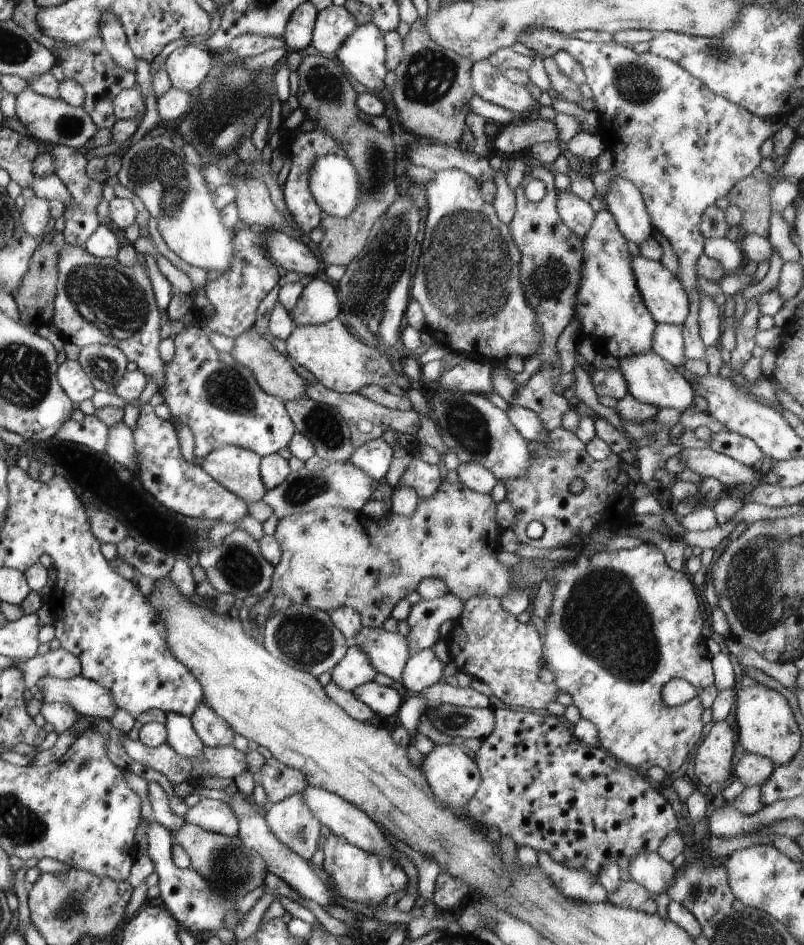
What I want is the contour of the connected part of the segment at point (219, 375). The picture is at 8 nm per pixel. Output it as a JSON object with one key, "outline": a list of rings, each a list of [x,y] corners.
{"outline":[[[240,225],[237,228],[235,237],[233,238],[233,243],[234,256],[232,257],[231,269],[228,269],[225,273],[219,275],[218,278],[214,278],[210,282],[207,282],[204,290],[202,290],[200,293],[200,297],[197,298],[198,303],[201,303],[201,296],[206,296],[206,298],[212,303],[213,313],[199,312],[193,318],[194,323],[188,325],[186,328],[184,328],[184,330],[182,330],[179,334],[175,336],[175,338],[173,339],[175,344],[174,358],[173,360],[170,360],[170,362],[167,362],[165,364],[165,385],[160,390],[158,390],[158,392],[164,397],[164,402],[166,402],[166,406],[170,408],[172,416],[171,421],[173,422],[174,426],[176,426],[177,424],[184,424],[184,426],[188,425],[190,427],[190,430],[192,431],[192,434],[195,438],[194,456],[198,458],[198,462],[202,462],[202,460],[204,460],[205,456],[209,452],[223,447],[224,445],[232,445],[251,450],[252,452],[259,454],[262,458],[277,453],[280,448],[284,448],[284,446],[287,446],[288,442],[290,442],[290,439],[292,438],[292,435],[297,431],[295,424],[292,422],[292,419],[290,418],[290,415],[286,410],[285,401],[283,401],[281,398],[269,395],[267,392],[264,392],[260,388],[260,386],[258,386],[255,376],[252,374],[252,371],[249,368],[242,366],[231,355],[231,353],[220,352],[214,347],[214,345],[212,345],[212,343],[210,343],[210,334],[216,334],[216,332],[219,332],[220,334],[224,335],[237,336],[245,330],[252,328],[253,323],[256,322],[256,310],[258,308],[258,304],[260,304],[260,302],[262,302],[264,298],[267,298],[269,294],[268,292],[270,292],[270,290],[272,290],[272,288],[274,288],[274,286],[276,286],[278,282],[280,282],[280,278],[283,274],[283,271],[273,263],[271,254],[269,253],[267,247],[267,234],[262,232],[262,228],[258,229],[252,226]]]}

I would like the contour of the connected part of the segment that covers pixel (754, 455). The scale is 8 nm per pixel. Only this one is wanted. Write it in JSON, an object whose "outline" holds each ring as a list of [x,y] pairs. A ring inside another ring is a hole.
{"outline":[[[728,430],[712,433],[709,447],[748,466],[753,466],[764,456],[752,439]]]}

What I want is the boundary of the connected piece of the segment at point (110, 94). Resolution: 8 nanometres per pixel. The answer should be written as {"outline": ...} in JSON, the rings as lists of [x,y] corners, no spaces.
{"outline":[[[100,37],[77,43],[64,41],[52,52],[55,54],[65,78],[75,80],[84,88],[85,97],[81,105],[90,115],[98,130],[101,128],[111,129],[118,120],[114,114],[113,100],[123,90],[139,88],[135,77],[136,73],[118,65],[108,50],[106,50]]]}

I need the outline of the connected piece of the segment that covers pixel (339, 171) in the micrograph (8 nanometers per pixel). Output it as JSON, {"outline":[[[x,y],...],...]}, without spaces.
{"outline":[[[319,156],[308,171],[308,186],[316,204],[332,217],[353,213],[359,199],[357,170],[346,157]]]}

